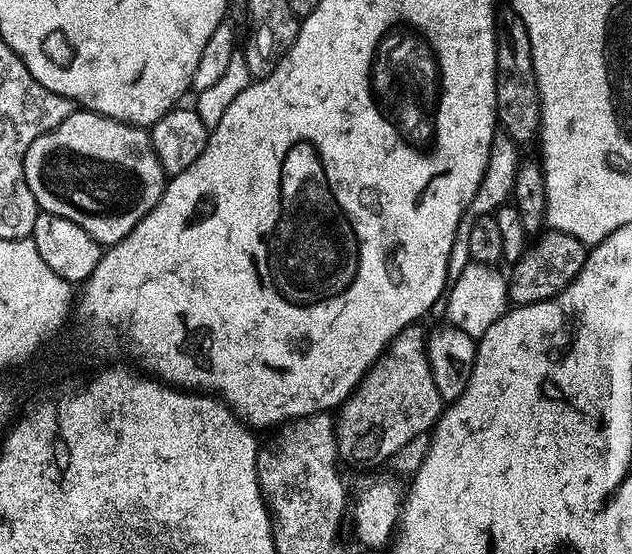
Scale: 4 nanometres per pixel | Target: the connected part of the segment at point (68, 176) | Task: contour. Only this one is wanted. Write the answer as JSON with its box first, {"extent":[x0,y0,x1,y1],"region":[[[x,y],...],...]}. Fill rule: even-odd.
{"extent":[24,110,164,246],"region":[[[85,110],[74,111],[64,118],[64,122],[60,122],[60,126],[40,134],[40,138],[28,146],[24,174],[28,190],[34,195],[41,211],[76,222],[76,226],[80,226],[102,246],[123,240],[154,209],[164,187],[164,173],[145,127],[125,124],[122,120]]]}

